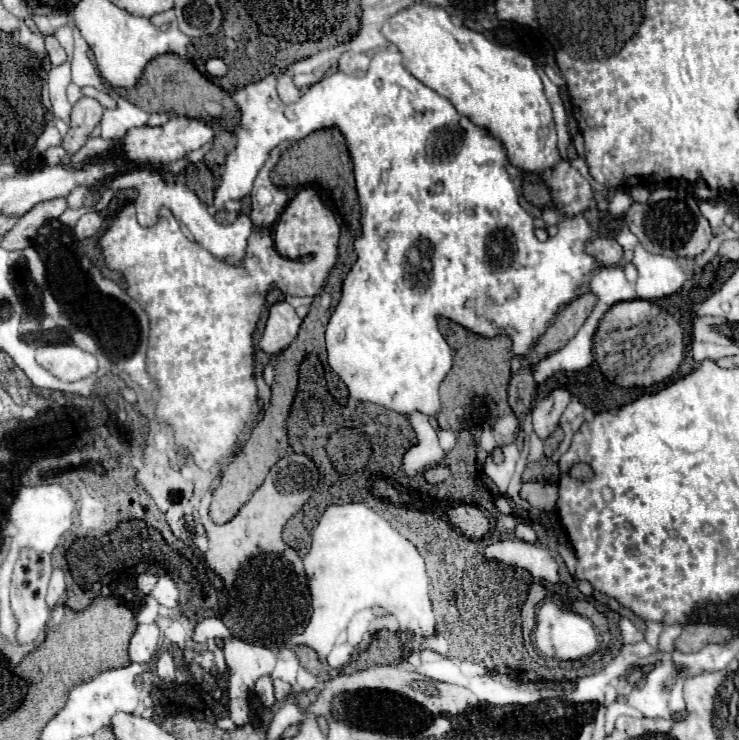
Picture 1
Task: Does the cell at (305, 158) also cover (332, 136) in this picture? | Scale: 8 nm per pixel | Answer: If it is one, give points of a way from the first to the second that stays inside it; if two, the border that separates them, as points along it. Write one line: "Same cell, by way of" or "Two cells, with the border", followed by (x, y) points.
Same cell, by way of (321, 148)

